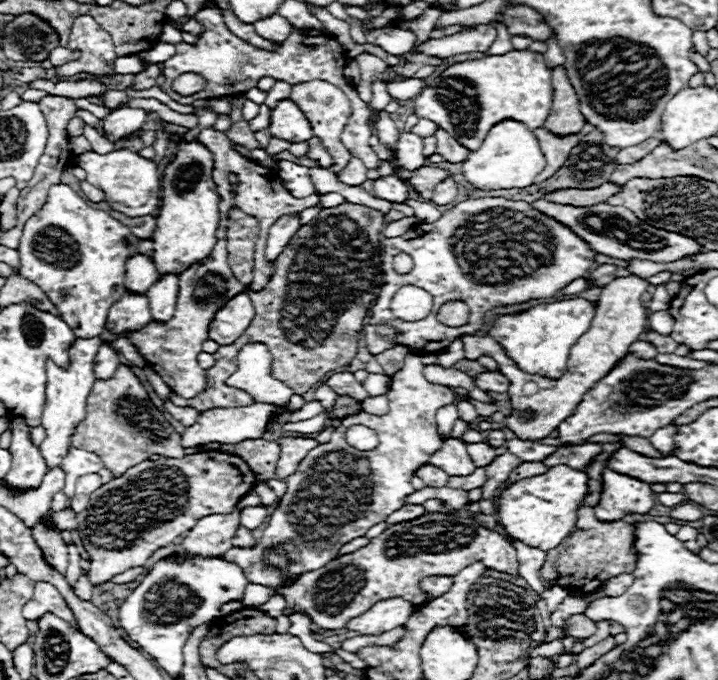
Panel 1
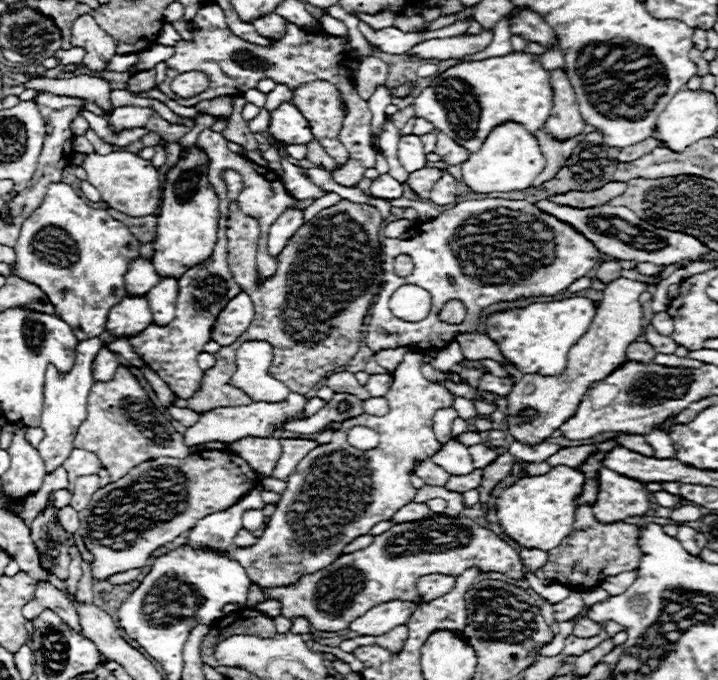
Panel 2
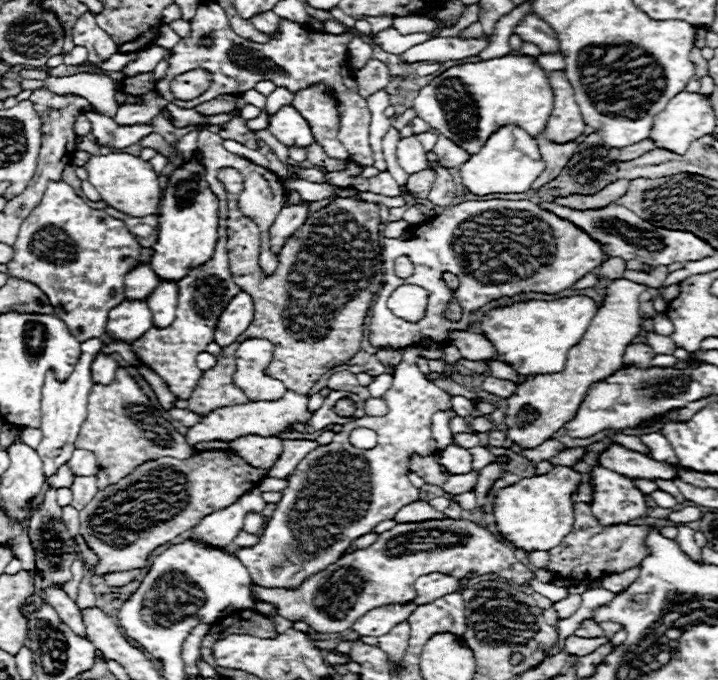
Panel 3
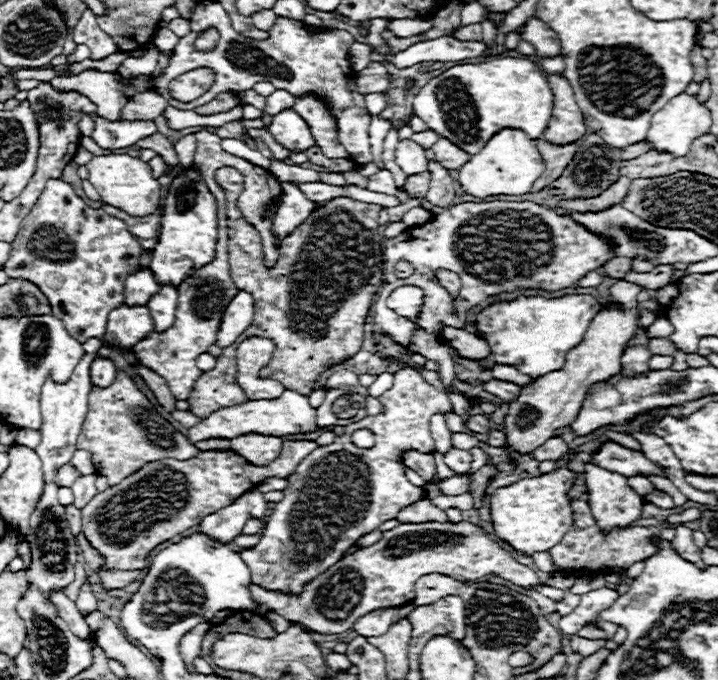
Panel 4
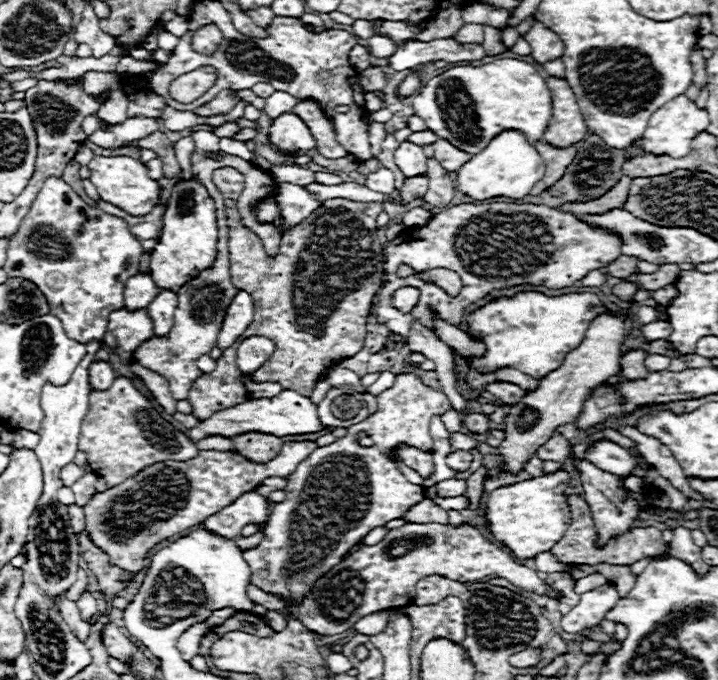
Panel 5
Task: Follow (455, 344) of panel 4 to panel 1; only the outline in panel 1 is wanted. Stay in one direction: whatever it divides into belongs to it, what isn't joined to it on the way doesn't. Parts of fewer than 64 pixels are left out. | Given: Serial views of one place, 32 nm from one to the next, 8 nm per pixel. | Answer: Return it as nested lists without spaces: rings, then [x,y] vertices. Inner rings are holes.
[[[638,276],[628,278],[616,278],[610,284],[602,288],[600,300],[596,302],[596,312],[592,326],[588,332],[570,348],[568,368],[562,374],[562,378],[542,378],[534,374],[524,374],[498,346],[496,340],[490,336],[474,336],[464,334],[464,358],[478,360],[478,356],[490,356],[498,362],[502,374],[510,380],[510,404],[512,412],[506,418],[506,426],[514,432],[516,438],[538,442],[542,438],[548,438],[568,416],[574,414],[574,408],[582,402],[582,396],[592,388],[594,382],[602,380],[628,352],[628,346],[638,340],[638,336],[646,330],[646,312],[640,302],[640,294],[648,290],[648,282]]]

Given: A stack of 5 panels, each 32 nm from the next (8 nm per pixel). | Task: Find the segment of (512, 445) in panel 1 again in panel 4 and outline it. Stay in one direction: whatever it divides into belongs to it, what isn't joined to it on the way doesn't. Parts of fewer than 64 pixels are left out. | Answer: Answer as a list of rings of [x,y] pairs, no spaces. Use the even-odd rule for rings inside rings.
[[[552,436],[544,444],[542,448],[536,448],[532,452],[532,456],[538,460],[538,462],[544,462],[544,460],[560,460],[566,452],[570,452],[568,444],[560,438],[560,436]]]

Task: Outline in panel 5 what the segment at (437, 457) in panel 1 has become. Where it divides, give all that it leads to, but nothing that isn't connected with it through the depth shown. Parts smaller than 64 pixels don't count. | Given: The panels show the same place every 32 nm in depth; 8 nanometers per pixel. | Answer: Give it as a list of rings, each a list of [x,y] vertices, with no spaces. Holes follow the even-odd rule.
[[[456,450],[456,452],[450,452],[448,458],[446,458],[446,464],[452,468],[452,470],[466,470],[472,462],[472,454],[468,450]]]

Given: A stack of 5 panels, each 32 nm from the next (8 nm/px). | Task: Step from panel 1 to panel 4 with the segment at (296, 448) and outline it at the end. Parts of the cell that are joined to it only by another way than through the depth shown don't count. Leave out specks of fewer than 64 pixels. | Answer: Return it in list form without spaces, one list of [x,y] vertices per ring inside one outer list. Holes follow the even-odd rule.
[[[288,440],[278,458],[268,466],[254,466],[232,450],[206,450],[190,460],[146,464],[134,476],[122,480],[122,484],[98,492],[82,508],[82,534],[106,556],[106,568],[142,570],[144,558],[152,548],[226,508],[244,492],[254,490],[264,478],[288,478],[314,448],[318,444],[312,440]]]

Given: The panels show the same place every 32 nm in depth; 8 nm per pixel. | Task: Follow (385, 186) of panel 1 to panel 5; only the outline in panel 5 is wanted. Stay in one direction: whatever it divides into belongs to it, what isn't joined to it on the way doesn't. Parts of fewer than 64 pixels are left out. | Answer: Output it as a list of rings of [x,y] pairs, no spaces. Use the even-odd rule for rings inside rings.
[[[380,166],[376,172],[368,174],[366,176],[366,186],[374,192],[382,192],[382,194],[392,194],[396,188],[394,188],[394,174],[392,170]]]

